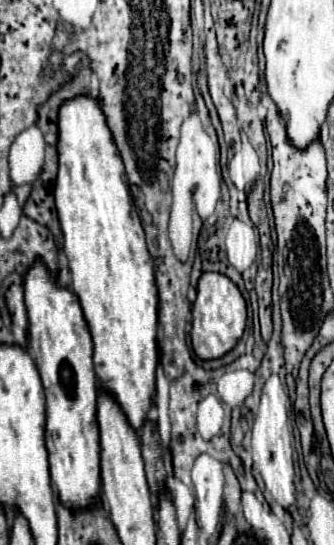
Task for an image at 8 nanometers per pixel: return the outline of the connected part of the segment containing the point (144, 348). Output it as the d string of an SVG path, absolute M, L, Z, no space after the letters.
M76 95L66 99L58 109L58 177L56 177L56 209L64 235L64 255L72 273L70 289L78 295L84 319L90 327L94 343L94 367L102 389L110 391L126 413L130 425L138 429L154 405L154 373L158 363L156 331L158 331L158 295L154 285L154 269L144 241L144 229L134 207L130 183L124 171L120 151L108 127L100 99L92 95Z

